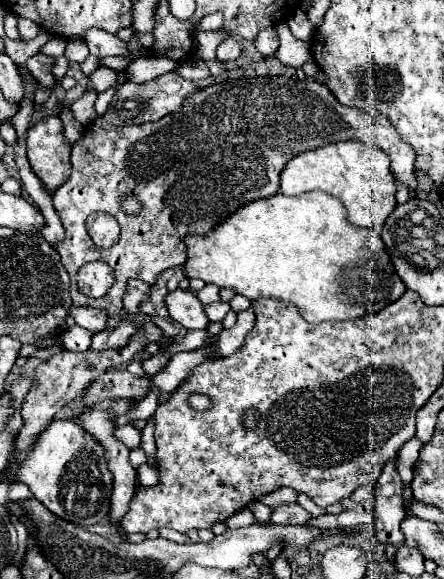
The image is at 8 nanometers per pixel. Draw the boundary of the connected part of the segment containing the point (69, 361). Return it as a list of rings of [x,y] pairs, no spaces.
[[[146,323],[138,333],[134,333],[130,337],[130,341],[122,349],[116,349],[116,353],[92,353],[92,351],[72,353],[72,351],[60,351],[52,359],[40,363],[36,367],[38,385],[36,385],[36,389],[32,389],[32,393],[28,393],[28,401],[24,401],[24,433],[20,433],[20,445],[16,445],[16,451],[18,449],[28,449],[28,445],[32,445],[32,441],[36,439],[36,433],[40,433],[40,429],[44,429],[44,425],[48,425],[48,421],[52,421],[54,415],[66,403],[76,399],[76,395],[80,391],[84,391],[84,387],[88,387],[92,379],[100,377],[100,373],[108,371],[114,365],[130,363],[140,351],[144,351],[144,347],[150,341],[162,343],[162,339],[164,339],[164,333],[154,323]]]

